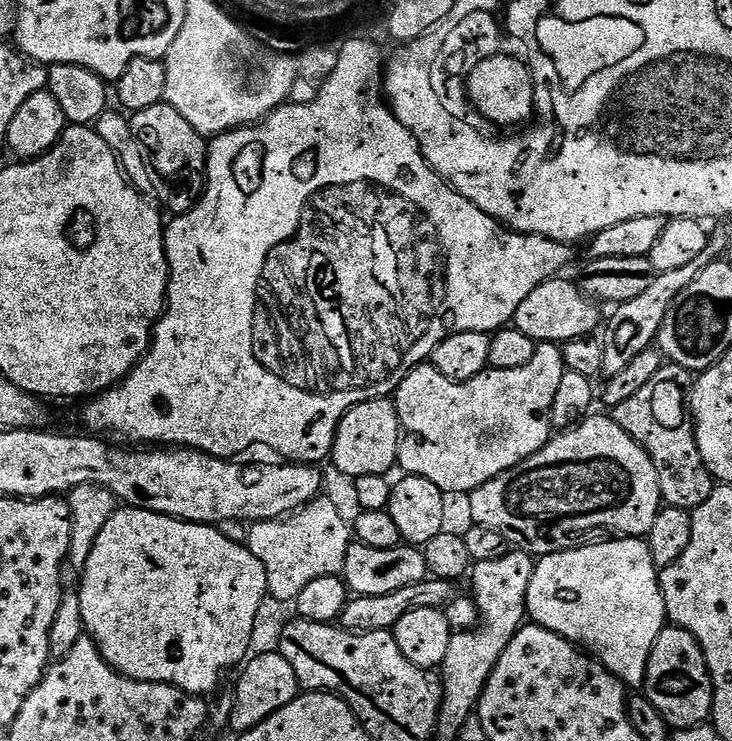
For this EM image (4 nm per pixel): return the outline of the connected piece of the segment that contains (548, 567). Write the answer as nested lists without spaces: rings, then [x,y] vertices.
[[[640,538],[612,539],[616,540],[584,544],[581,548],[568,546],[562,552],[539,557],[528,587],[528,616],[531,623],[566,638],[599,660],[629,689],[640,690],[644,686],[654,642],[666,627],[668,611],[660,589],[660,573],[647,543]]]

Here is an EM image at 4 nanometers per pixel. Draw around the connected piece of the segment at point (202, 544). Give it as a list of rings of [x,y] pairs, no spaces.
[[[127,506],[117,507],[106,526],[102,526],[82,575],[78,599],[84,630],[107,664],[122,676],[173,684],[201,698],[211,697],[221,687],[224,672],[245,663],[260,607],[268,596],[266,566],[254,558],[247,546],[230,542],[219,527],[191,524]]]

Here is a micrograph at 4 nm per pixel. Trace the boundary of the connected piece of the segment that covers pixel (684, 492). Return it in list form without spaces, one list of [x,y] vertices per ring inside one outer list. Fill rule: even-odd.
[[[668,362],[634,394],[614,410],[614,419],[630,438],[646,449],[648,457],[658,470],[660,499],[667,507],[693,509],[710,498],[714,481],[710,470],[704,467],[696,441],[696,425],[692,423],[690,400],[686,393],[694,383],[693,373],[682,366]]]

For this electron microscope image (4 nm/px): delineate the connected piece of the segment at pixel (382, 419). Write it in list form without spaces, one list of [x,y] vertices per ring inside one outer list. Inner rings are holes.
[[[381,398],[367,400],[356,404],[340,419],[336,428],[336,440],[332,443],[331,463],[336,463],[340,472],[345,472],[349,478],[391,473],[391,468],[397,467],[400,458],[400,442],[402,429],[398,410],[391,399]]]

